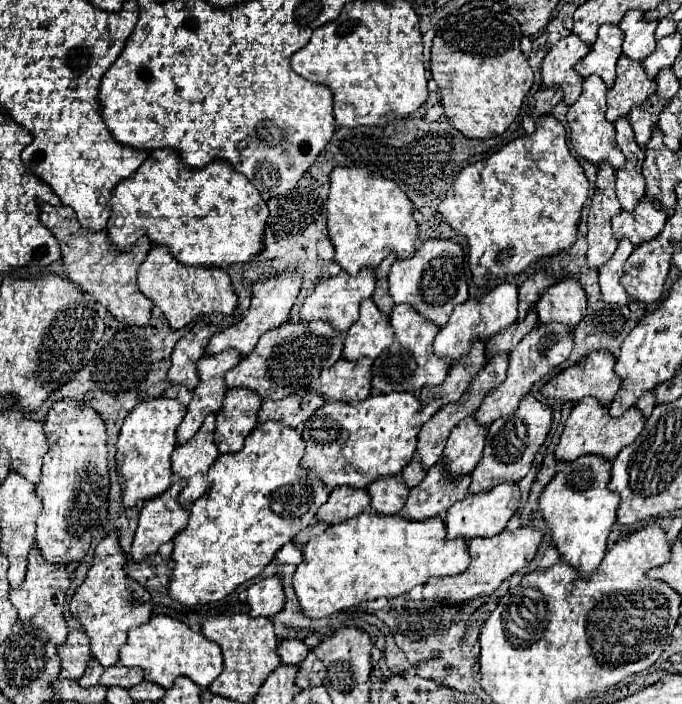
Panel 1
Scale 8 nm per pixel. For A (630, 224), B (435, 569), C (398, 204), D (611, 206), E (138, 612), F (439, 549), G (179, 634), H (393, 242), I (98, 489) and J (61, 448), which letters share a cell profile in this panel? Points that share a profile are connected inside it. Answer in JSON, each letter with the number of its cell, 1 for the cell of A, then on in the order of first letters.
{"A":1,"B":2,"C":3,"D":4,"E":5,"F":2,"G":6,"H":3,"I":7,"J":7}

